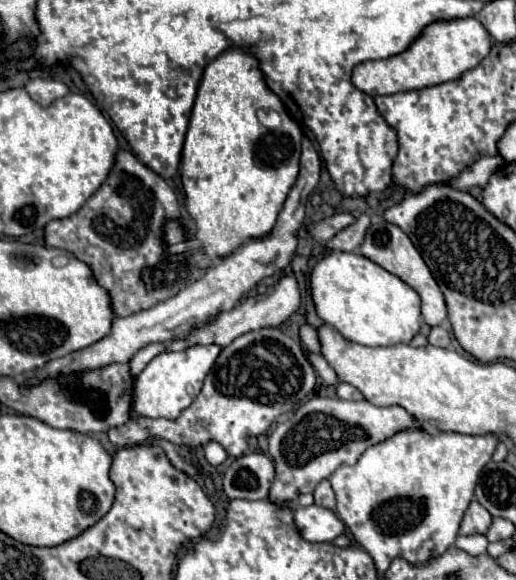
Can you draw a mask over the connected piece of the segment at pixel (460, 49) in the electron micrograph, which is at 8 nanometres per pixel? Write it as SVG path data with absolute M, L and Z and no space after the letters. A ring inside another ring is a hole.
M461 18L451 22L435 22L423 30L423 36L411 44L409 50L387 58L369 60L353 68L353 84L369 96L385 96L409 90L437 86L457 80L467 70L475 68L491 50L491 36L477 18Z

